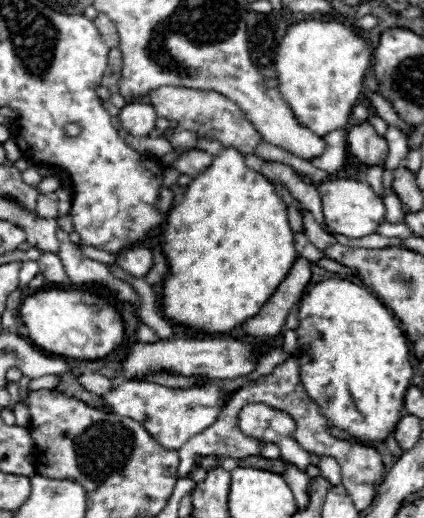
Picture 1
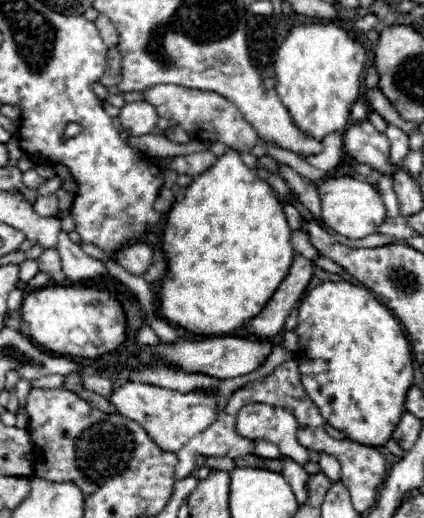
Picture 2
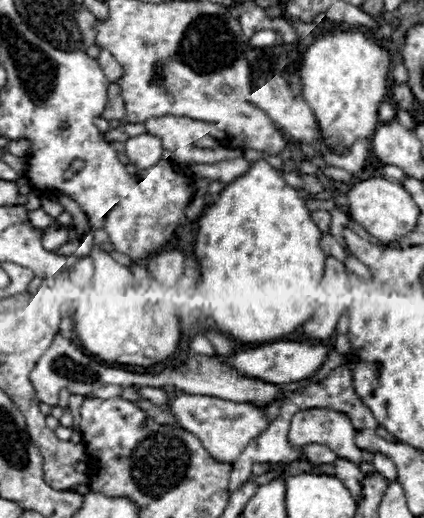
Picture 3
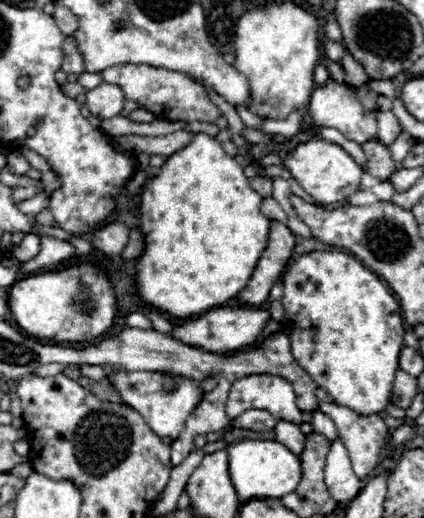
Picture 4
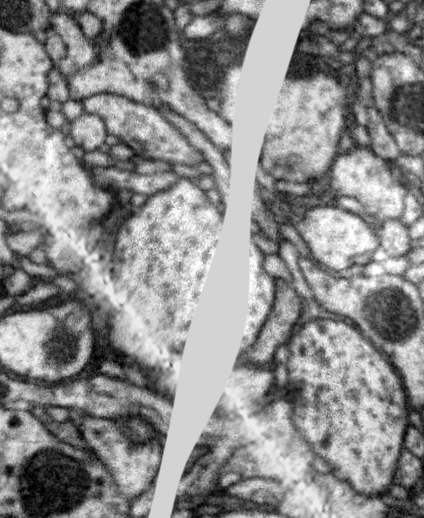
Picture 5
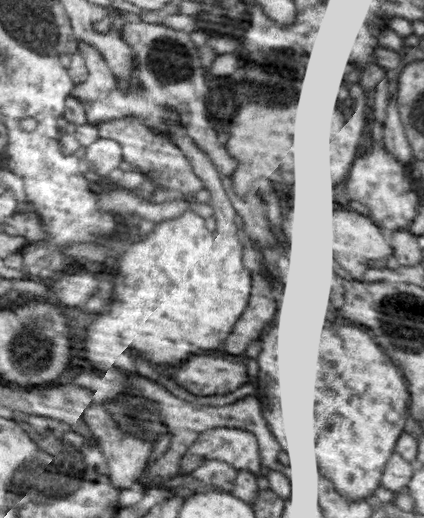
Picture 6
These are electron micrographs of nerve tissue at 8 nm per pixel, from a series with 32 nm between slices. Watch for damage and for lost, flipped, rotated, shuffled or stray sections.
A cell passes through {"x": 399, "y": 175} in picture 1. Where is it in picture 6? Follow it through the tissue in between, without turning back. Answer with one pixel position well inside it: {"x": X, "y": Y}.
{"x": 406, "y": 250}

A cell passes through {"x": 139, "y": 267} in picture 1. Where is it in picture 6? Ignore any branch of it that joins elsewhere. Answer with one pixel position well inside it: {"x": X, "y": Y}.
{"x": 73, "y": 289}

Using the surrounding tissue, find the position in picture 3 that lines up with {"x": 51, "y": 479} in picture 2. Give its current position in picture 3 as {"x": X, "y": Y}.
{"x": 107, "y": 491}

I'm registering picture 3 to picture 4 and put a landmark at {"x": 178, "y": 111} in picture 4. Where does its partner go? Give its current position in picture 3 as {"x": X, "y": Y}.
{"x": 240, "y": 139}

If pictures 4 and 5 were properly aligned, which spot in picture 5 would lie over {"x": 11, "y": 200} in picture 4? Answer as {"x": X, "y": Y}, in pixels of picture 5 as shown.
{"x": 4, "y": 234}

